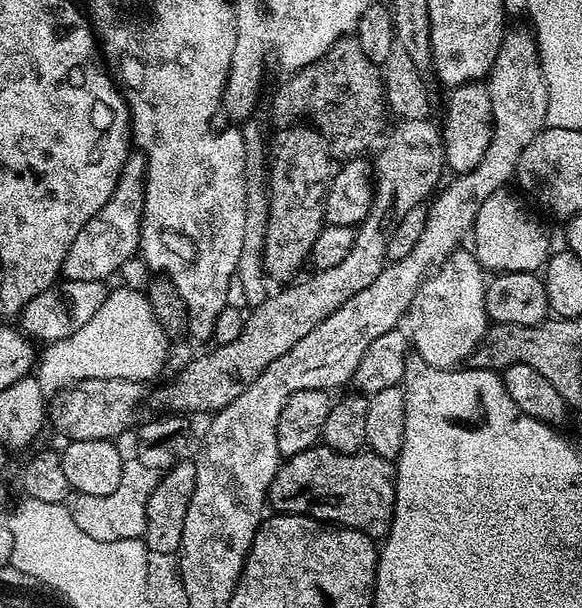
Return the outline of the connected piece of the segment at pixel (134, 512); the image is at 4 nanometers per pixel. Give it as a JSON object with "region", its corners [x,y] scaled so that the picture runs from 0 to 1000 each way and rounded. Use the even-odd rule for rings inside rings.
{"region":[[[237,755],[213,757],[208,796],[189,814],[139,811],[120,826],[119,836],[125,855],[141,873],[146,873],[146,878],[163,888],[244,885],[253,873],[256,814],[263,814],[263,801],[273,788],[275,780],[268,773],[249,768],[249,762],[242,762]]]}

